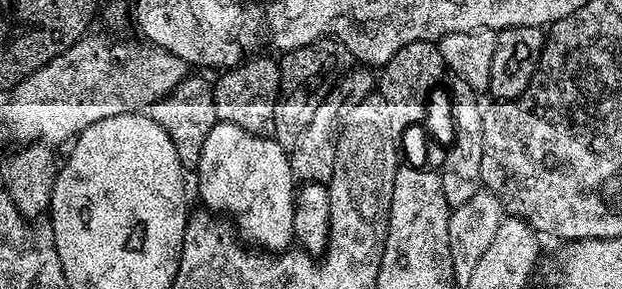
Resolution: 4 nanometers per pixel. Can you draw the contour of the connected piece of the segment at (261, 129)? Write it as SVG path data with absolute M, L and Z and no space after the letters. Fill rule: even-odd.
M257 57L254 61L245 59L224 70L218 77L221 78L213 85L217 120L235 123L235 127L243 127L243 131L251 131L251 135L272 137L275 131L275 103L281 82L280 64L269 57Z

